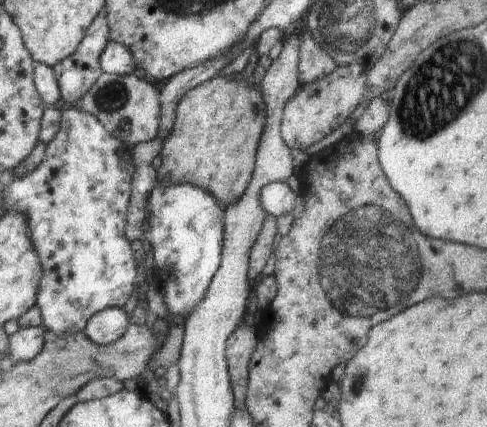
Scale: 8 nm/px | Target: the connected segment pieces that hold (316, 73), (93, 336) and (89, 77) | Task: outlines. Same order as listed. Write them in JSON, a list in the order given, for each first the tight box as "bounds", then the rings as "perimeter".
[{"bounds":[298,32,336,86],"perimeter":[[[309,32],[301,37],[298,66],[301,86],[312,84],[318,78],[324,78],[327,74],[333,73],[336,67],[335,60],[314,42]]]},{"bounds":[83,307,130,345],"perimeter":[[[114,307],[101,310],[96,316],[90,317],[88,324],[83,330],[84,335],[92,342],[99,345],[107,345],[118,340],[128,328],[130,310],[127,308]]]},{"bounds":[53,10,111,107],"perimeter":[[[106,10],[98,13],[94,26],[89,26],[90,34],[85,34],[86,42],[82,42],[82,50],[78,50],[74,58],[65,58],[62,66],[53,66],[60,87],[61,105],[64,107],[75,106],[104,72],[101,54],[111,40],[107,16]]]}]

